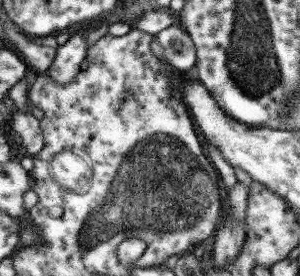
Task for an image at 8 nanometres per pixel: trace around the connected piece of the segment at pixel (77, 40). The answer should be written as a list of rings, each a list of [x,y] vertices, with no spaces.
[[[75,33],[71,35],[62,45],[56,47],[55,57],[48,69],[45,70],[57,84],[65,84],[73,79],[80,70],[81,62],[84,60],[87,43],[83,35]]]

